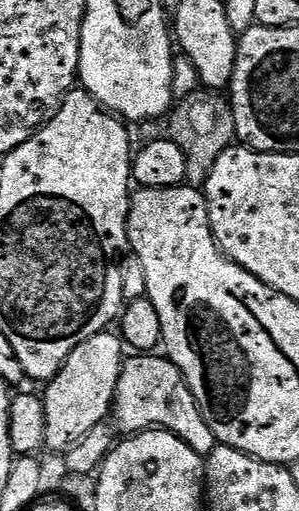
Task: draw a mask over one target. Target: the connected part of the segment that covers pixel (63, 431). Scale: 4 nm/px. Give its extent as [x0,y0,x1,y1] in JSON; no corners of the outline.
[41,330,125,452]

